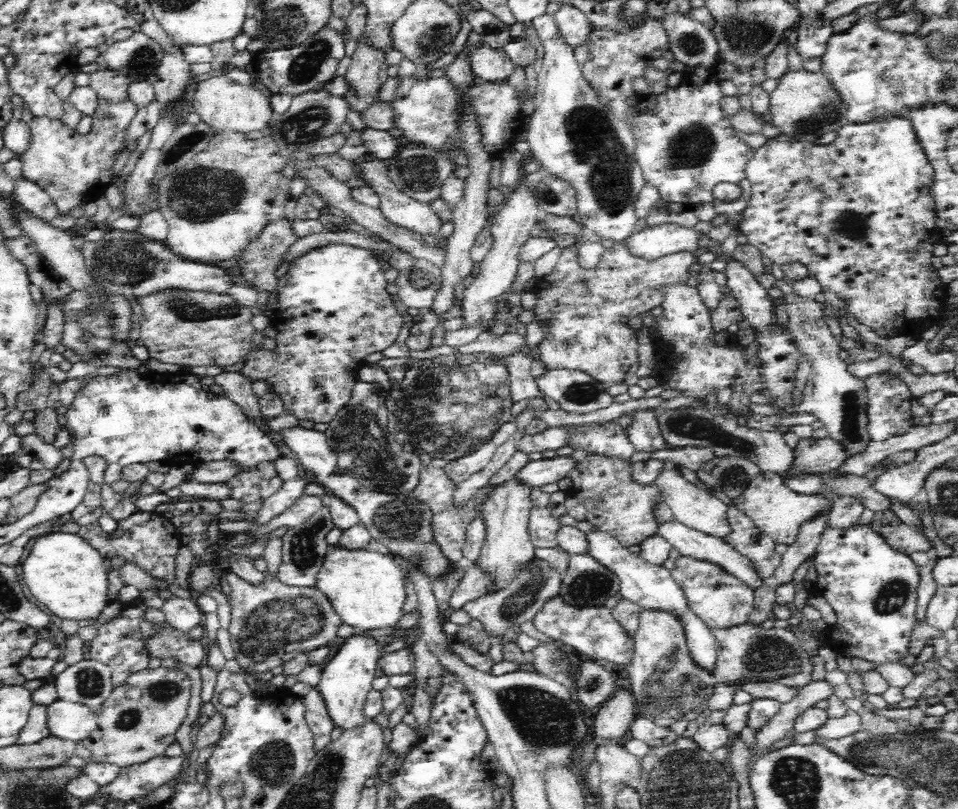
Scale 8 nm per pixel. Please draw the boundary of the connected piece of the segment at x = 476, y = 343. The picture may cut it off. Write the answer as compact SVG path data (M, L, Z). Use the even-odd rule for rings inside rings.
M490 330L482 331L471 343L458 346L457 350L462 354L488 354L497 358L506 358L523 350L528 349L526 337L514 332L505 332L504 334L494 334Z

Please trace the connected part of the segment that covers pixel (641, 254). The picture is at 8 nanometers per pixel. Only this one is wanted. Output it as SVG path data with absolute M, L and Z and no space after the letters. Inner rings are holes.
M677 224L649 226L634 232L626 242L630 254L644 260L656 260L677 252L700 252L701 234Z

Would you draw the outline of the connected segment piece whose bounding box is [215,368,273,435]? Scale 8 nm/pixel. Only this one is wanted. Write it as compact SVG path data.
M233 368L224 370L215 376L215 382L222 386L223 393L228 399L243 408L244 414L252 420L256 429L266 435L273 433L268 425L269 420L264 418L260 411L259 398L254 395L252 381L248 380L244 373Z

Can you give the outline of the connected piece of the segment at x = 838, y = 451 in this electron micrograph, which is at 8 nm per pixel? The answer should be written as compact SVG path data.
M801 439L794 449L794 464L783 477L794 477L803 473L830 473L838 470L850 457L840 443L823 440Z

